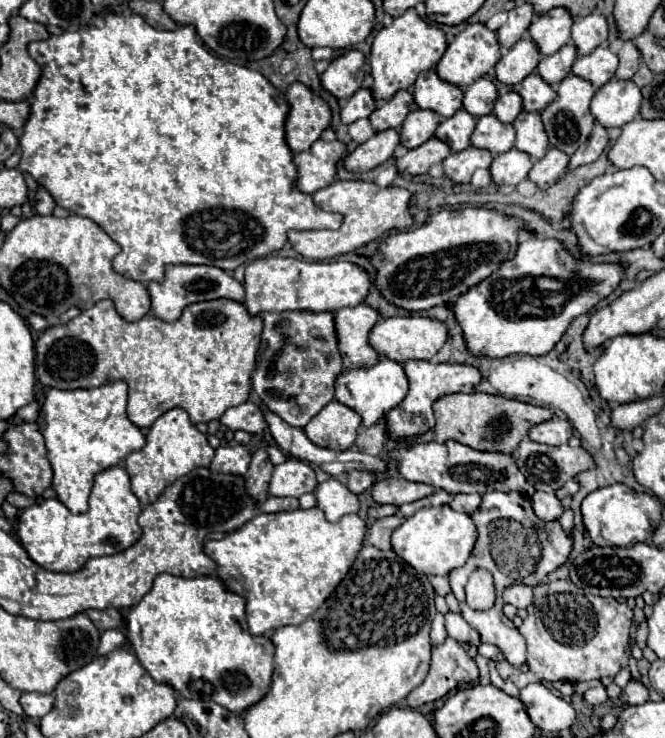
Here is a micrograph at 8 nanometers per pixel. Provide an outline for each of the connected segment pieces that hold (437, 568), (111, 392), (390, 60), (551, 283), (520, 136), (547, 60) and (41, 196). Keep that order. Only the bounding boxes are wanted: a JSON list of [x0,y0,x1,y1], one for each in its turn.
[[392,505,478,575],[44,381,146,513],[370,9,448,99],[454,237,628,357],[512,111,548,159],[536,45,578,85],[34,189,56,215]]

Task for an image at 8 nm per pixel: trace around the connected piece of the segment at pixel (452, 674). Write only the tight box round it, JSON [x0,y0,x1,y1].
[406,639,478,707]

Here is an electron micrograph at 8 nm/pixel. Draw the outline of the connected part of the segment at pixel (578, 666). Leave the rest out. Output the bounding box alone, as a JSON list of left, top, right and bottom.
[518,583,632,681]

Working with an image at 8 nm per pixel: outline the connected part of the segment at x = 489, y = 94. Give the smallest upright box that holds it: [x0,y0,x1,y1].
[464,77,498,117]

